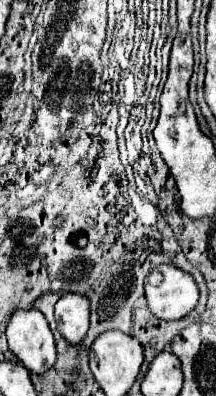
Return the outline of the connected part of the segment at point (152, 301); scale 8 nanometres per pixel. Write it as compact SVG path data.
M160 264L146 280L148 308L160 320L180 320L196 308L198 286L194 278L178 266Z

